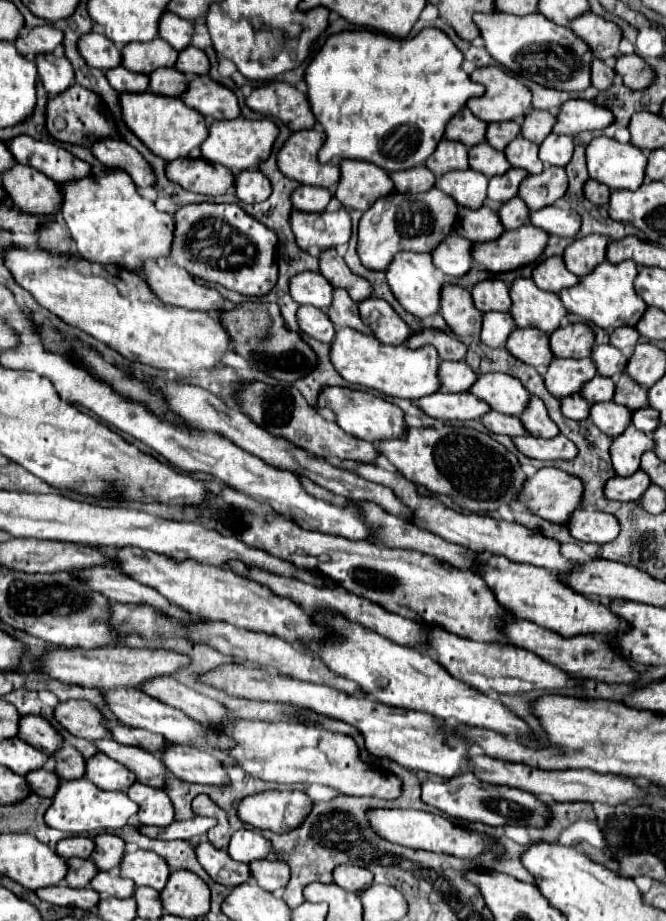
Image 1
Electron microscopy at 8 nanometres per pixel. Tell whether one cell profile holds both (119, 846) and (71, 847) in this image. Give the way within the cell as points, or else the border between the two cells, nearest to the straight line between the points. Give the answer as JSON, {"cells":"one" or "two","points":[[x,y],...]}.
{"cells":"two","points":[[89,858],[92,855],[93,849],[95,848],[95,842],[93,841],[93,839]]}

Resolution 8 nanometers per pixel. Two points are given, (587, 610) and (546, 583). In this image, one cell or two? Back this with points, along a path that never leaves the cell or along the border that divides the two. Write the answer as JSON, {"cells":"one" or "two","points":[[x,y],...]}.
{"cells":"one","points":[[583,606]]}

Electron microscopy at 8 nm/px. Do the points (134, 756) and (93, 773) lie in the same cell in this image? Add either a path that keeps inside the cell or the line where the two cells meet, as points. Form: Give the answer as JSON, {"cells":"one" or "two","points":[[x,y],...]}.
{"cells":"two","points":[[100,752],[125,765],[131,773],[134,773],[136,782]]}

